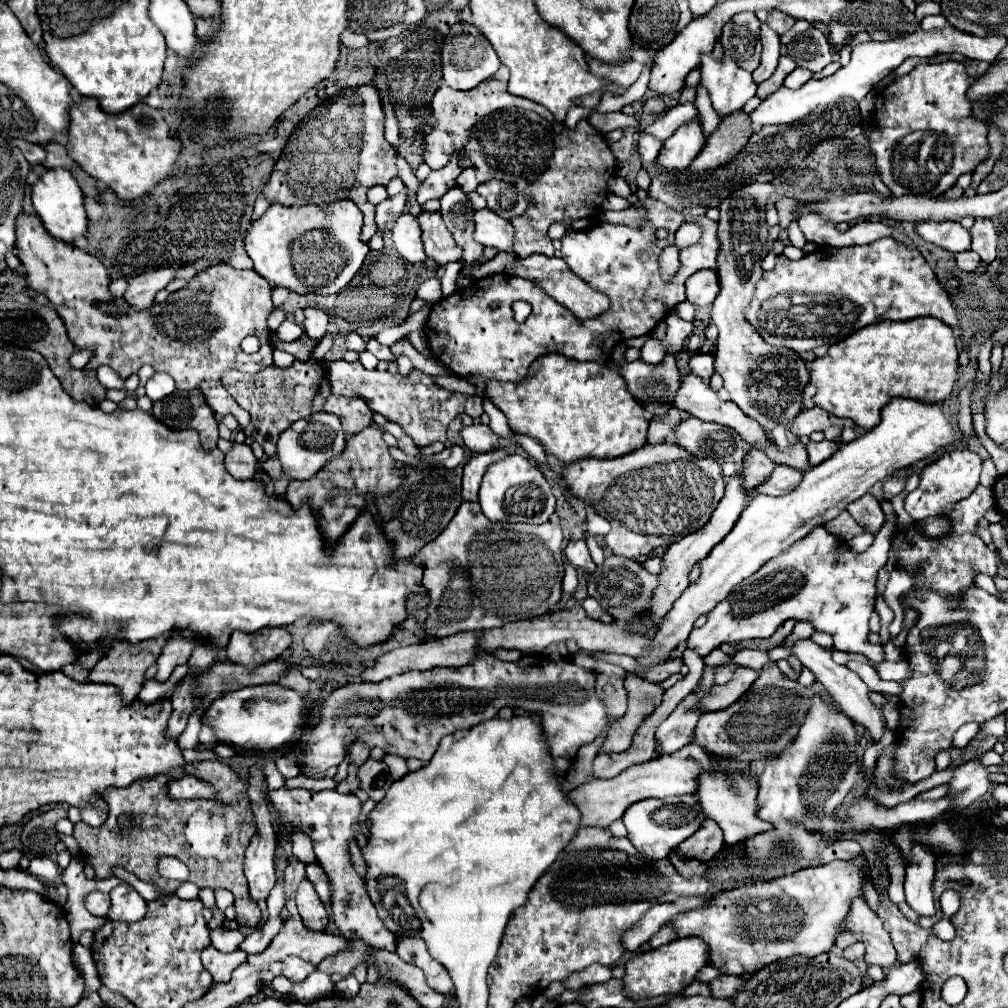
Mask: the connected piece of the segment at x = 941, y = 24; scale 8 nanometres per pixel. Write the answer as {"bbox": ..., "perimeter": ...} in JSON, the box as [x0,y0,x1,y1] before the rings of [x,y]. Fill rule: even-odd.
{"bbox":[921,14,947,30],"perimeter":[[[941,14],[926,16],[921,20],[921,28],[923,30],[939,30],[939,28],[945,28],[945,26],[947,26],[947,22],[945,22],[945,18]]]}

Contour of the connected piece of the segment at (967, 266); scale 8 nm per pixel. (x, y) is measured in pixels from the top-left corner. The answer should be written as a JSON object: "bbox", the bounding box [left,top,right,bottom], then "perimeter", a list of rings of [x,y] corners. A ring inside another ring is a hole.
{"bbox":[955,250,981,272],"perimeter":[[[973,250],[955,254],[955,260],[957,260],[957,266],[959,266],[963,272],[973,272],[973,270],[979,266],[979,262],[981,262],[981,258],[979,258]]]}

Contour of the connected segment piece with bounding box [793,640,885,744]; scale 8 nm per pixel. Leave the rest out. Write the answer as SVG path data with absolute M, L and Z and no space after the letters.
M799 640L799 642L795 642L793 654L795 654L795 656L801 660L801 664L807 666L807 668L815 674L815 678L829 690L829 694L831 694L833 700L841 706L841 710L843 710L847 716L851 716L853 722L857 722L857 724L861 724L861 726L865 726L865 728L869 730L869 734L871 734L871 738L873 738L873 744L879 744L881 738L883 738L883 734L885 734L885 722L883 722L881 712L879 712L879 710L873 706L873 702L869 700L869 688L867 688L867 684L865 684L855 672L851 672L847 666L835 664L833 658L831 658L833 650L825 650L825 648L821 648L819 644L815 644L813 640Z

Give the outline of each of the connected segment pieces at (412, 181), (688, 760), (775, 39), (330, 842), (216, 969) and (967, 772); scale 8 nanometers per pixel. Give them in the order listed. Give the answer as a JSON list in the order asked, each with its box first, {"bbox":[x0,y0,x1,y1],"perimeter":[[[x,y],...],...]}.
[{"bbox":[397,158,421,192],"perimeter":[[[399,158],[397,160],[399,162],[399,178],[403,180],[403,184],[411,190],[411,192],[417,192],[419,190],[419,186],[421,186],[421,182],[417,180],[417,176],[411,172],[411,168],[409,168],[409,164],[403,160],[403,158]]]},{"bbox":[569,744,713,828],"perimeter":[[[691,744],[691,746],[685,746],[683,750],[677,750],[671,756],[661,756],[661,758],[653,758],[645,764],[629,766],[627,770],[623,770],[619,776],[615,776],[611,780],[593,780],[593,782],[581,784],[579,788],[569,792],[569,798],[581,810],[583,826],[609,828],[609,824],[619,820],[623,816],[623,812],[637,800],[695,794],[701,772],[713,772],[711,756],[707,752],[703,752],[699,746]]]},{"bbox":[753,10,779,84],"perimeter":[[[759,10],[755,12],[755,16],[759,18],[761,22],[761,42],[763,42],[763,52],[761,52],[761,66],[753,72],[753,80],[759,84],[763,80],[767,80],[771,76],[771,72],[775,70],[777,66],[777,60],[779,60],[779,36],[769,28],[767,24],[767,16],[769,16],[771,10]]]},{"bbox":[269,788,397,952],"perimeter":[[[301,788],[271,790],[269,798],[273,802],[275,818],[281,826],[287,824],[289,830],[303,828],[311,836],[317,862],[321,864],[321,868],[325,870],[325,874],[331,880],[331,896],[333,896],[331,912],[333,912],[333,920],[335,920],[337,928],[341,930],[341,934],[347,940],[361,938],[361,940],[367,940],[367,944],[373,948],[395,952],[397,936],[391,930],[387,930],[383,920],[377,916],[377,910],[365,890],[365,882],[355,872],[355,868],[351,864],[351,856],[349,856],[349,842],[355,840],[361,832],[361,826],[359,826],[361,800],[355,794],[341,794],[337,790],[321,790],[321,792],[313,794],[313,792],[301,790]]]},{"bbox":[201,946,247,982],"perimeter":[[[207,946],[201,954],[203,966],[207,972],[211,972],[213,982],[229,982],[233,970],[247,960],[247,954],[243,950],[235,950],[229,954],[223,954],[215,950],[213,946]]]},{"bbox":[949,758,991,808],"perimeter":[[[977,758],[971,760],[969,764],[961,764],[955,768],[949,794],[955,794],[959,798],[957,800],[959,808],[965,808],[975,800],[979,800],[989,788],[991,788],[989,772]]]}]

